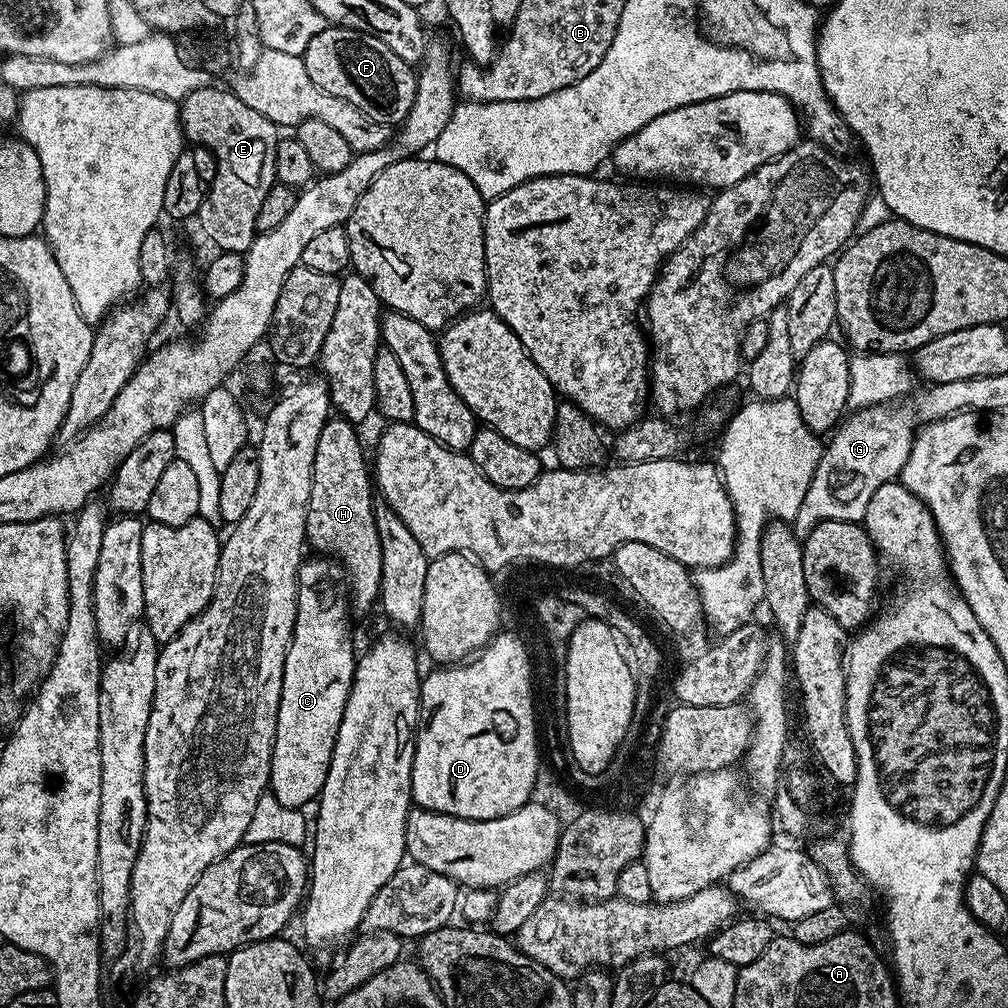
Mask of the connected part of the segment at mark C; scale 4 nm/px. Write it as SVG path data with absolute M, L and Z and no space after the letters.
M328 558L305 559L300 565L300 573L296 579L296 621L292 627L292 641L286 650L286 662L284 663L284 673L282 674L282 694L280 695L280 705L278 706L278 718L276 719L276 737L272 747L272 765L268 774L270 792L282 803L283 806L290 808L303 809L304 804L311 800L315 801L319 797L322 786L326 782L326 774L330 770L330 758L334 754L334 742L338 738L338 726L342 722L342 714L346 710L346 698L352 685L352 679L356 673L357 653L354 651L354 632L348 629L348 616L350 617L350 608L346 603L345 597L336 593L336 587L341 587L342 572L331 559Z

